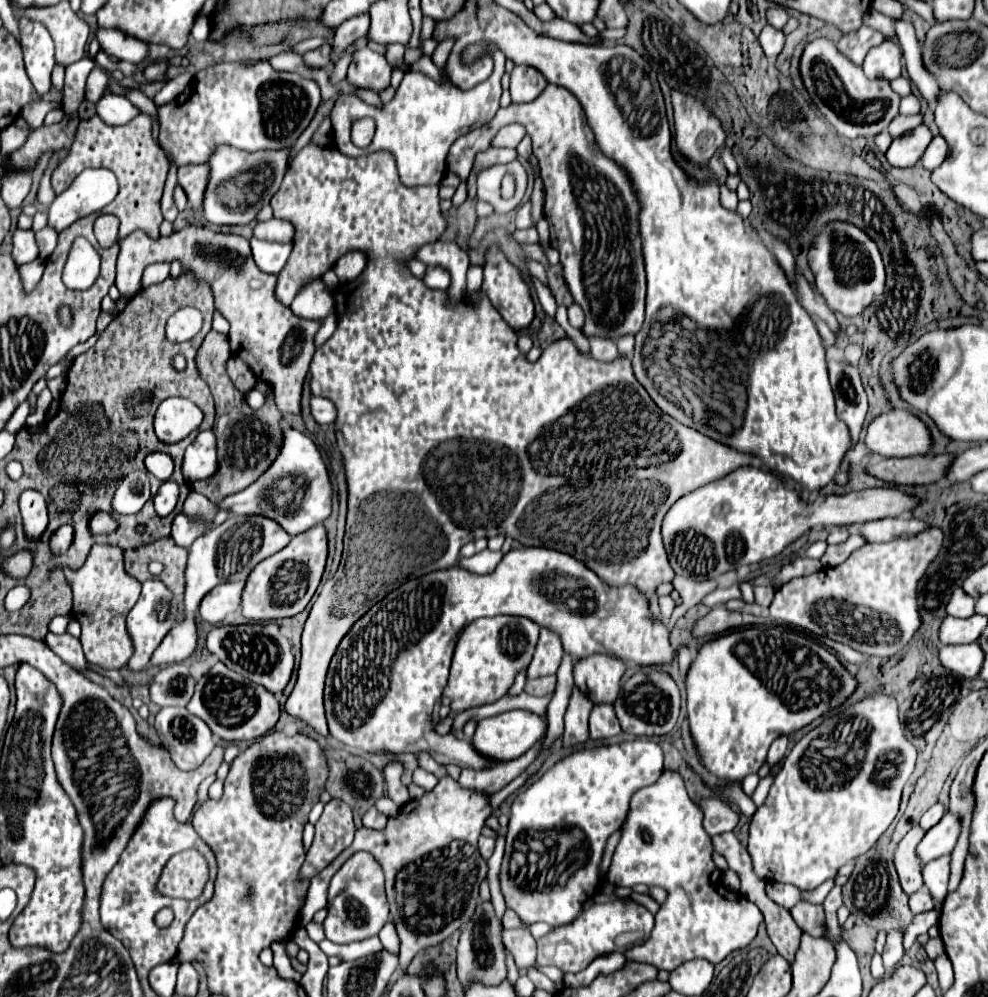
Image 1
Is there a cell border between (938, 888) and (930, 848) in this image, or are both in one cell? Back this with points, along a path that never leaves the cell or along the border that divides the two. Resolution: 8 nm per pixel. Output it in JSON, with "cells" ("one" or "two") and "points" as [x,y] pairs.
{"cells":"two","points":[[922,866],[925,866],[932,860],[940,859],[942,856],[950,855]]}

